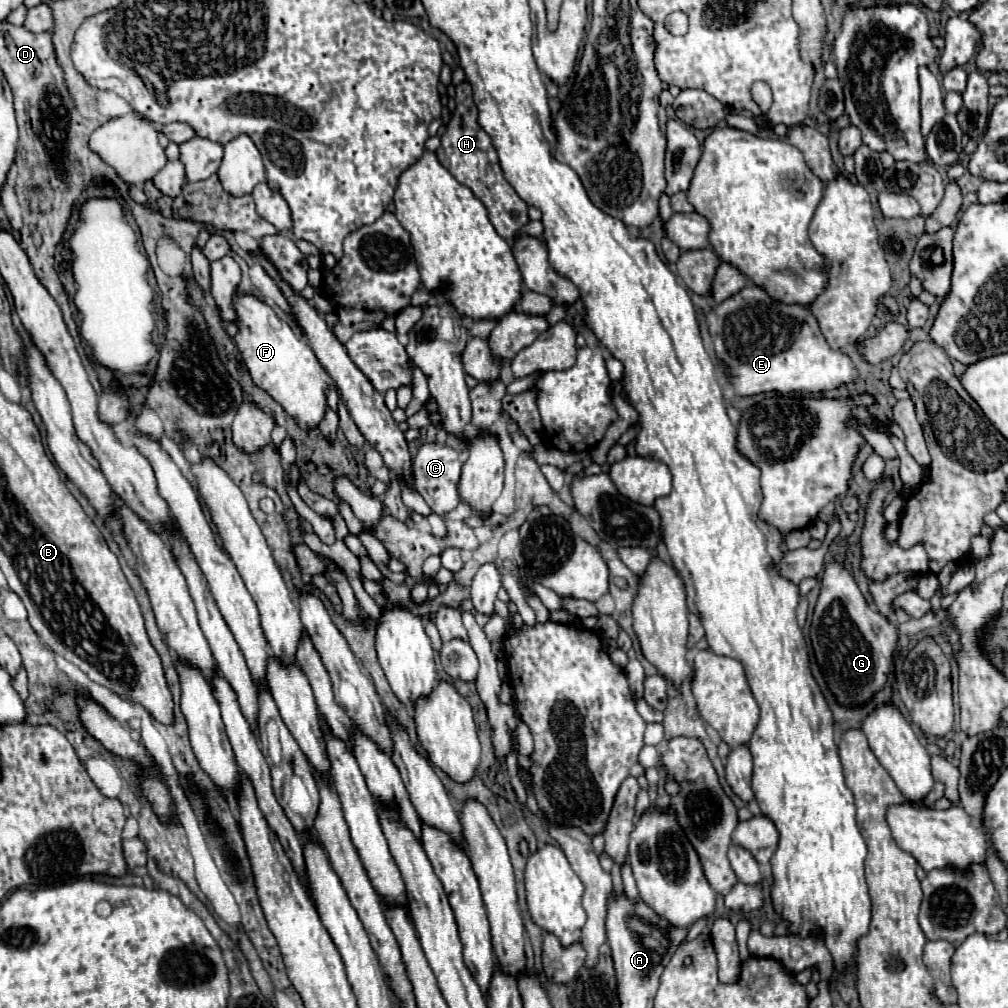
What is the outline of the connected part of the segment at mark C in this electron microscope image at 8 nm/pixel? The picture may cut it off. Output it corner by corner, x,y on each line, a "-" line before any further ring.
424,444
412,464
412,484
416,492
426,500
426,504
432,508
436,514
448,514
460,504
460,494
458,494
458,480
460,480
460,458
458,452
442,446
442,444

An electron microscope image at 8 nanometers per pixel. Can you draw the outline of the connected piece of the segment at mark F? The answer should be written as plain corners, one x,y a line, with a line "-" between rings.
234,294
232,298
232,306
236,310
236,328
238,332
234,334
234,342
242,354
242,360
254,380
254,384
258,384
260,388
264,388
278,404
284,406
284,410
306,430
318,426
318,422
324,416
324,410
328,406
326,402
326,380
320,374
320,362
316,360
316,354
312,352
312,348
298,340
292,332
292,328
280,320
276,316
276,312
264,304
260,298
256,298
254,294

